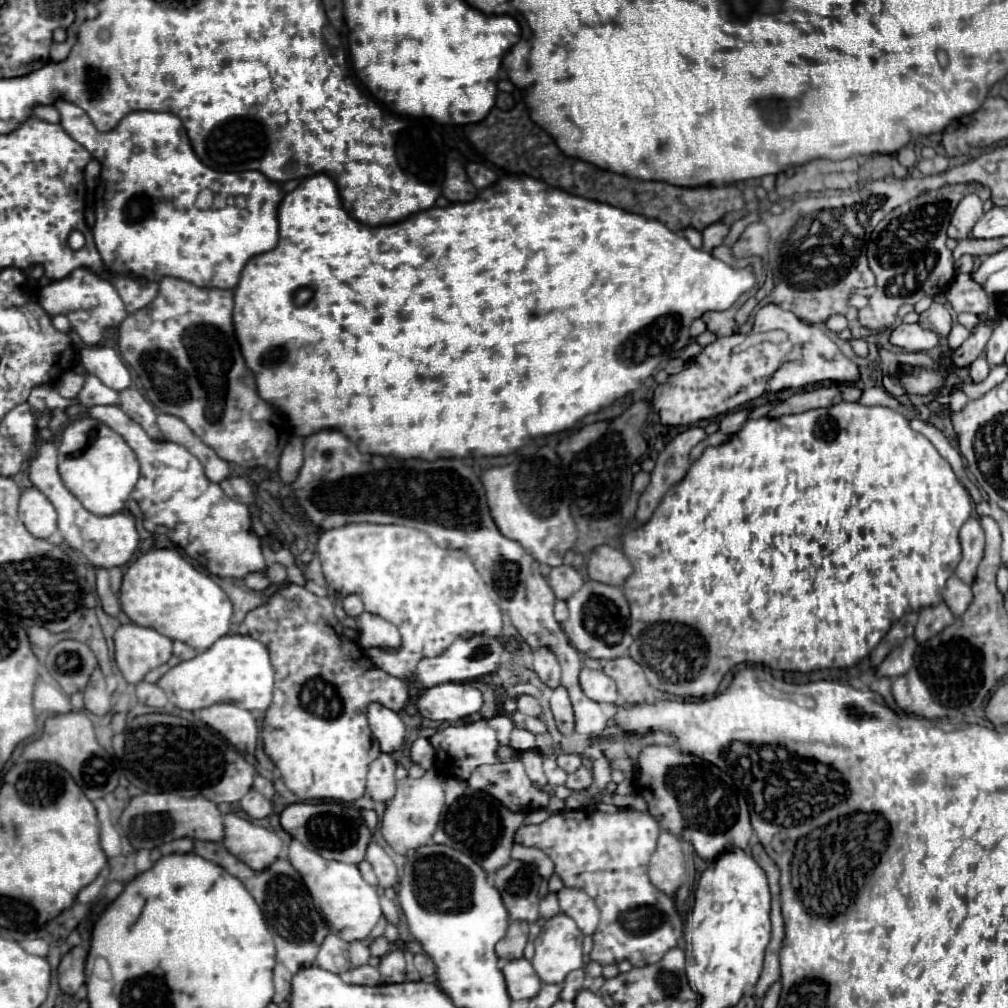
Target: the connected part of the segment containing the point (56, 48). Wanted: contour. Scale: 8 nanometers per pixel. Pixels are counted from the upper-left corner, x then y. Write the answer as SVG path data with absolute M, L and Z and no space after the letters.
M54 42L52 48L50 48L50 60L52 62L62 62L68 56L68 52L70 52L70 44L68 42L62 42L62 44Z

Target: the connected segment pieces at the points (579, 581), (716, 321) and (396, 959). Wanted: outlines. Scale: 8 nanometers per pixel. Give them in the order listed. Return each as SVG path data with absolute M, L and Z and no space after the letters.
M562 564L550 570L548 584L554 590L558 600L568 600L572 594L576 594L576 590L580 590L580 586L584 584L584 578L572 566Z
M710 312L708 316L704 314L702 320L706 322L706 326L708 326L708 330L710 330L712 334L718 334L718 336L730 336L730 334L738 332L736 322L730 324L730 322L726 320L726 312Z
M390 950L386 956L380 958L378 964L380 976L384 984L394 984L394 982L404 982L406 980L406 960L402 950Z

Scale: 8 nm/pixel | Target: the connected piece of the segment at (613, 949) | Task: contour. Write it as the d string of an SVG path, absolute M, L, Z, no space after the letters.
M564 810L550 816L552 820L544 820L542 824L524 824L516 830L514 842L522 846L534 846L548 854L554 862L554 872L560 876L566 888L580 888L588 896L594 898L600 910L600 924L596 928L594 948L590 958L602 966L620 964L622 960L630 960L634 966L656 964L670 948L676 946L682 936L682 920L676 912L674 900L666 894L660 894L656 886L652 886L648 878L648 862L652 852L656 850L656 842L660 836L660 828L656 820L646 812L636 810L618 810L616 814L604 812L586 812L586 810Z

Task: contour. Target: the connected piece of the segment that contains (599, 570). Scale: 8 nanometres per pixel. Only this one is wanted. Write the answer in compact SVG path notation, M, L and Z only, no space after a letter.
M598 546L592 550L588 562L590 580L610 586L622 586L630 574L632 574L632 564L620 550L612 546Z

